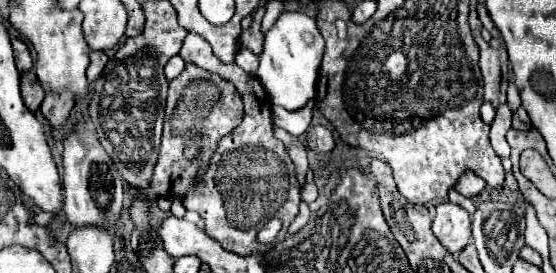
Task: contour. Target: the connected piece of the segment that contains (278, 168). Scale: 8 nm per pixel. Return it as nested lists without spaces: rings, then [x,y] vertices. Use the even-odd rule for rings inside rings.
[[[189,32],[183,48],[179,52],[187,62],[193,62],[213,74],[223,76],[225,80],[233,82],[239,92],[243,92],[245,102],[245,118],[241,126],[233,132],[223,136],[217,144],[217,150],[211,158],[209,170],[197,178],[197,188],[193,188],[185,198],[183,206],[187,210],[195,210],[205,220],[205,230],[211,238],[215,238],[225,250],[237,252],[239,256],[247,256],[251,252],[267,252],[273,244],[265,246],[257,242],[259,232],[259,214],[277,216],[283,222],[277,242],[287,236],[287,228],[293,222],[299,210],[299,182],[295,176],[295,166],[283,146],[273,136],[273,118],[271,118],[271,104],[261,88],[257,76],[243,72],[237,64],[221,62],[209,42],[195,32]]]

